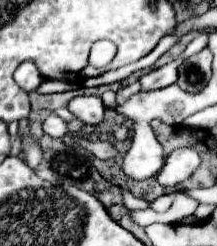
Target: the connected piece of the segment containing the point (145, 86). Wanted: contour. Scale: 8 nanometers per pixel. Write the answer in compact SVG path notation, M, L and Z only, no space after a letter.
M172 61L160 69L154 69L142 75L140 85L142 85L142 91L154 91L154 89L162 89L162 87L176 83L176 79L178 79L178 65L176 61Z

